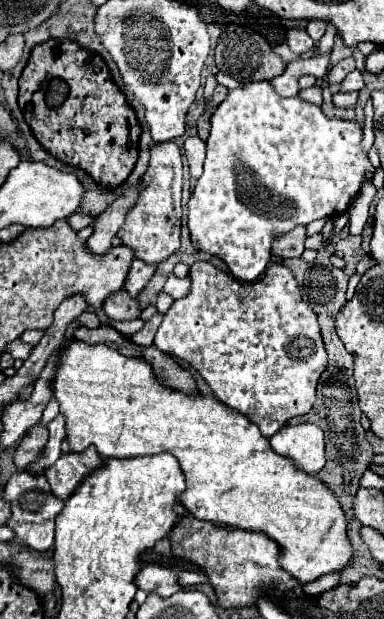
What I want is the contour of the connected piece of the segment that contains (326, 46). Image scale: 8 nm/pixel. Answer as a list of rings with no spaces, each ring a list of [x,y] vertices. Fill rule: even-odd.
[[[327,23],[326,32],[319,41],[319,49],[317,49],[317,53],[315,54],[315,56],[329,53],[333,48],[336,35],[336,29],[330,23]]]

